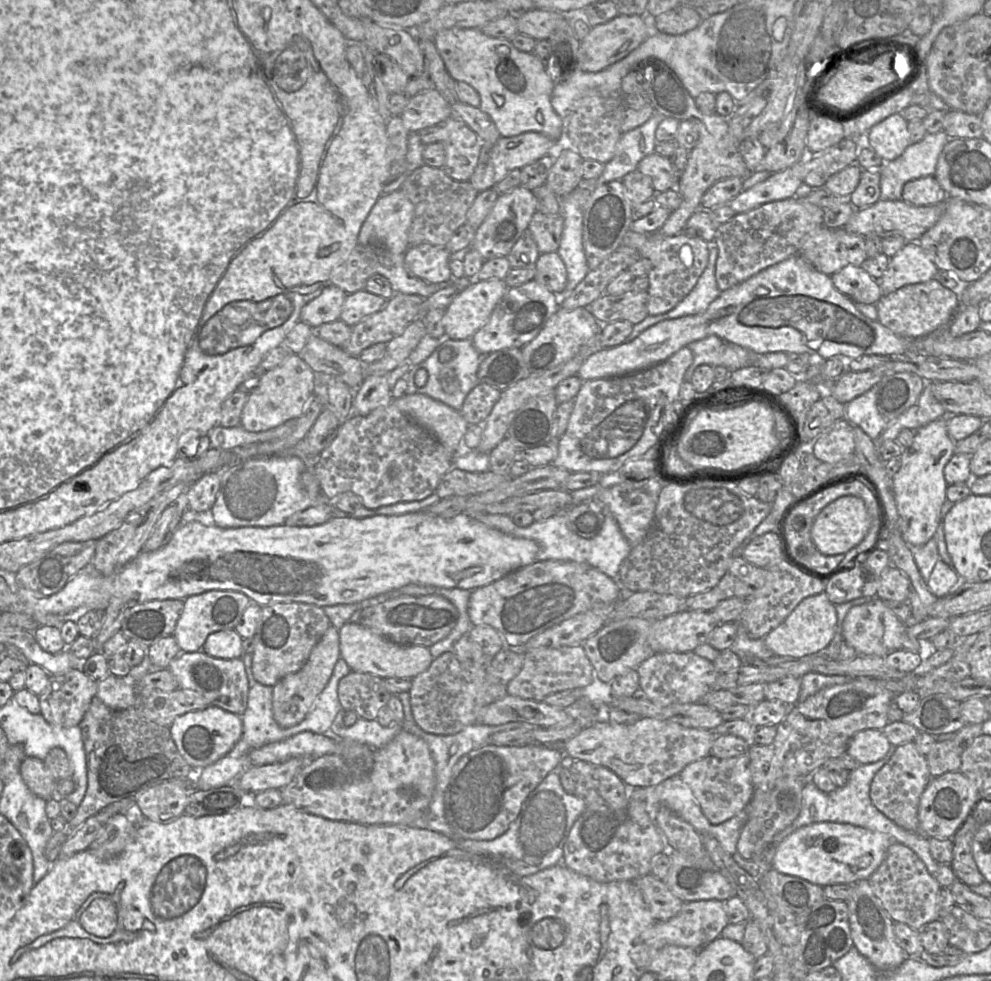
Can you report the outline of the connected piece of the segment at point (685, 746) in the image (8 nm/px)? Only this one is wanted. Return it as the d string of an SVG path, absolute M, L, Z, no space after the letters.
M640 717L629 725L600 720L587 724L564 744L564 753L573 759L601 765L616 773L630 788L656 786L679 774L689 763L711 754L712 731L685 727L676 722Z

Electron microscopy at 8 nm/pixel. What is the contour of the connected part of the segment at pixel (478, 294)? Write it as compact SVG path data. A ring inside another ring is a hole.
M474 280L454 299L443 318L446 337L470 339L489 321L508 290L505 280Z

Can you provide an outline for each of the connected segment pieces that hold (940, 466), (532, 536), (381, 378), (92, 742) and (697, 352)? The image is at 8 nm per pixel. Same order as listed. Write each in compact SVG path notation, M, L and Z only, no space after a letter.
M948 416L915 431L912 445L900 456L901 467L893 477L894 497L900 516L900 533L910 546L922 546L934 535L948 488L944 468L955 454L955 442L947 431Z
M556 510L556 513L549 519L542 522L534 521L527 527L517 526L511 516L504 514L483 513L474 518L488 527L506 534L535 541L539 545L536 561L559 560L587 563L616 580L622 562L628 557L632 549L621 532L617 520L609 511L606 512L605 520L599 533L589 539L577 535L569 528L566 510Z
M370 375L365 377L360 387L354 391L353 414L367 415L392 401L387 375Z
M96 696L78 724L81 729L82 741L86 754L87 790L78 806L76 815L60 831L54 832L45 847L45 857L50 862L60 858L63 844L85 823L85 821L99 813L102 809L125 798L135 798L164 781L173 779L188 779L195 785L195 769L180 755L173 741L170 727L150 721L135 708L114 710L106 706Z
M708 336L687 345L693 354L693 362L686 370L683 381L690 382L695 369L700 365L721 366L727 341L717 336Z

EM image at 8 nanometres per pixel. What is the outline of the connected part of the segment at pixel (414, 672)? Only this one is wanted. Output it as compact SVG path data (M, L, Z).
M346 622L339 629L340 656L351 671L369 673L382 679L390 677L412 679L425 671L433 661L428 647L421 645L399 645L360 623Z

